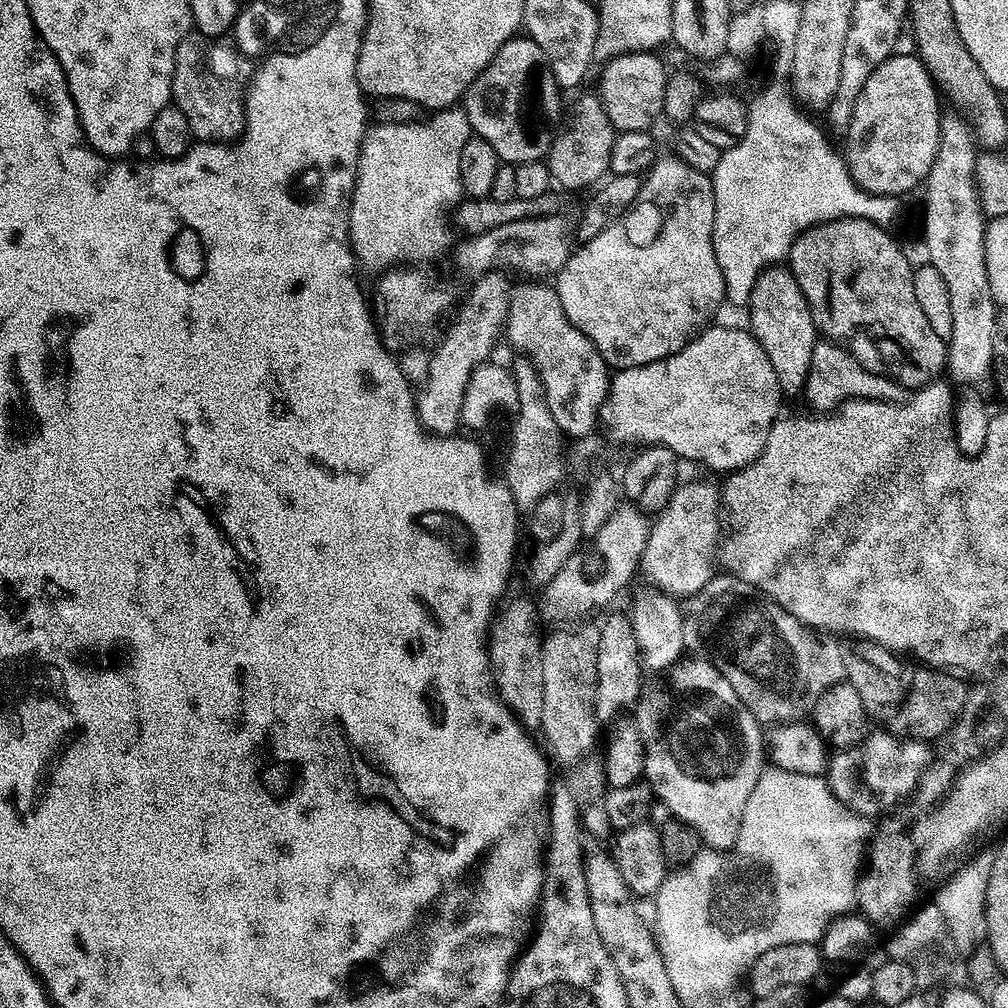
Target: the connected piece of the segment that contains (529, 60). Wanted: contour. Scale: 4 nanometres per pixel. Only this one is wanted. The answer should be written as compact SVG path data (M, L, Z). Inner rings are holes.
M513 38L500 47L498 54L494 54L492 61L482 70L482 74L478 74L478 78L462 97L462 107L468 116L469 129L486 142L490 142L490 146L494 146L503 163L517 165L544 160L547 157L554 139L554 129L561 119L560 95L562 89L556 83L544 51L533 40Z

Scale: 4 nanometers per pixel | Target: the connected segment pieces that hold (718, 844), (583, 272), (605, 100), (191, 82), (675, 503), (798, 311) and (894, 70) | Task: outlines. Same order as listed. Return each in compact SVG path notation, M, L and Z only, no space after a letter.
M680 658L667 669L668 681L665 684L656 684L653 688L648 686L641 691L639 699L634 704L634 711L636 710L634 722L642 734L644 776L652 786L655 799L664 802L673 817L689 824L700 835L700 839L705 845L723 850L731 848L738 838L738 830L742 826L742 810L746 810L746 798L750 798L751 792L754 791L754 782L758 782L760 773L766 767L766 736L763 731L760 733L761 722L754 718L754 714L750 714L750 710L740 701L738 694L734 694L734 686L730 686L730 682L726 682L726 678L722 678L722 674L712 665L711 660L707 658L688 659L692 660Z
M661 155L643 177L636 201L617 220L611 220L597 236L583 241L579 245L580 249L577 252L575 249L569 255L568 261L562 265L560 271L555 273L554 287L562 302L562 310L566 310L566 318L570 318L573 326L582 330L582 334L586 334L586 338L590 338L590 342L594 342L594 346L600 351L600 357L604 359L604 363L608 365L609 369L619 370L634 366L646 366L655 360L672 356L679 352L693 336L697 335L711 321L708 319L715 314L716 307L720 303L722 305L725 303L722 270L718 270L718 258L714 258L713 230L714 190L712 189L711 175L692 169L679 155Z
M655 51L627 52L613 56L601 67L604 69L600 72L598 95L606 110L606 118L610 118L617 133L649 131L653 127L651 124L664 116L664 99L670 72L664 69L663 62L656 55Z
M189 34L178 42L178 50L174 54L174 74L172 75L172 100L175 107L186 114L186 122L190 122L193 137L200 142L232 142L244 131L244 102L246 99L242 87L231 78L222 78L220 72L214 71L211 62L214 59L209 37Z
M692 480L689 484L681 483L677 487L676 491L673 492L671 498L668 499L668 504L664 509L659 512L659 514L651 521L649 530L648 530L648 544L644 548L644 554L642 557L642 568L648 571L649 576L653 579L651 580L661 591L671 594L676 598L687 598L693 595L702 588L706 586L706 582L711 580L714 575L714 569L712 569L712 559L717 559L718 556L718 545L722 540L722 492L719 487L716 488L708 480Z
M782 266L765 267L755 280L748 310L749 331L766 350L766 356L770 358L770 364L774 366L775 376L779 380L781 393L785 397L799 397L804 391L818 333L809 304L791 271Z
M893 54L886 62L882 62L882 66L878 66L874 74L870 74L866 86L862 86L862 94L858 94L852 121L846 133L848 149L843 149L842 152L852 180L871 196L901 198L900 196L906 195L914 188L919 189L927 181L930 166L934 166L934 158L938 154L942 119L942 100L938 89L919 55L900 55Z

